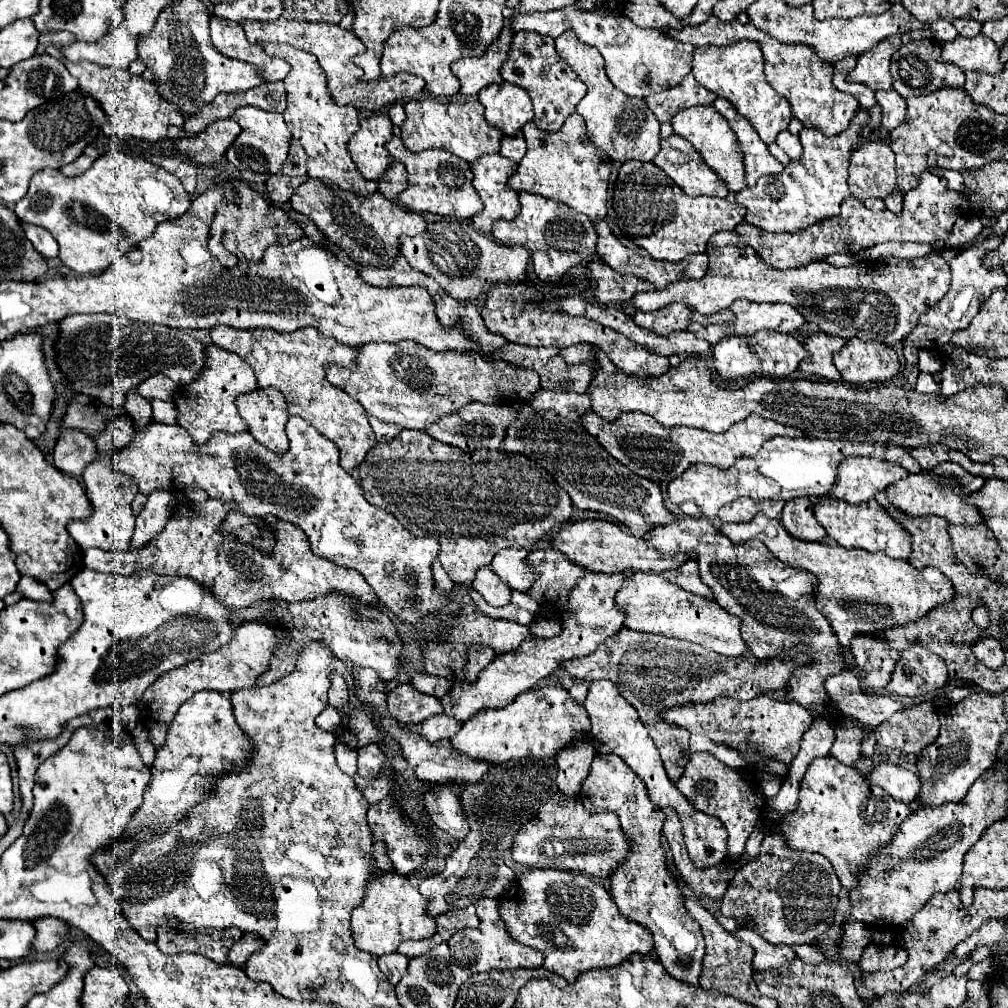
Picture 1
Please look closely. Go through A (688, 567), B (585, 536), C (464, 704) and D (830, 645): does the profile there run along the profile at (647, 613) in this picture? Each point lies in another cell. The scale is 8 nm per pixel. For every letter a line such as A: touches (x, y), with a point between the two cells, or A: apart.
A: touches (686, 589)
B: touches (645, 571)
C: touches (614, 601)
D: touches (736, 616)

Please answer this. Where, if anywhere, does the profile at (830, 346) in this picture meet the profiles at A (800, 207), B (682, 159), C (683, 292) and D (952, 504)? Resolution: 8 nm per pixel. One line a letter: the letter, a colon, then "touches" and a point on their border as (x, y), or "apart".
A: apart
B: apart
C: touches (833, 335)
D: apart

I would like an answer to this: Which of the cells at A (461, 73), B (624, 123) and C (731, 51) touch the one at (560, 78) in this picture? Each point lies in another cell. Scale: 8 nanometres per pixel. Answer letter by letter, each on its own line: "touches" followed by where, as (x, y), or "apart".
A: touches (506, 59)
B: touches (573, 71)
C: apart

